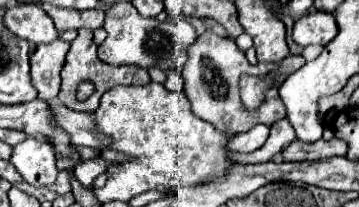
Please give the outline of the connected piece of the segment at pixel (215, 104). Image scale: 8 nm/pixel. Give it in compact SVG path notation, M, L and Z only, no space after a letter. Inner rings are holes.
M202 33L196 43L192 43L192 47L188 47L188 63L184 65L184 85L186 85L186 95L192 103L192 111L214 123L218 129L226 129L228 133L236 135L242 131L250 131L254 125L264 123L264 125L272 125L278 119L286 117L286 107L282 103L282 99L278 97L278 85L294 71L298 71L304 65L304 57L300 55L292 55L286 57L282 63L258 63L258 65L250 65L244 51L240 51L236 47L236 43L228 37L216 37L210 33ZM270 71L276 71L276 85L272 87L272 91L266 93L266 101L262 107L258 107L256 111L246 111L244 105L240 103L240 95L238 95L238 81L240 75L248 73L248 75L266 75Z

